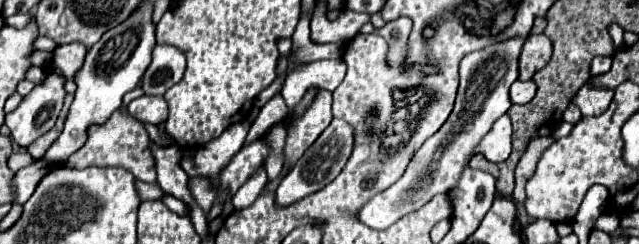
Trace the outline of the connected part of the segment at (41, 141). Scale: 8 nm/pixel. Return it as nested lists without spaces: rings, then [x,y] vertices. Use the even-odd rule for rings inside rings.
[[[68,94],[66,96],[66,100],[64,100],[64,108],[62,108],[62,112],[60,112],[58,119],[56,121],[56,126],[48,132],[48,134],[44,134],[42,138],[38,138],[34,144],[30,144],[28,146],[28,154],[34,158],[34,160],[40,160],[44,154],[46,154],[46,150],[52,146],[52,142],[60,136],[60,132],[62,132],[64,123],[66,120],[66,114],[68,114],[68,108],[70,108],[70,104],[72,104],[72,94]]]

